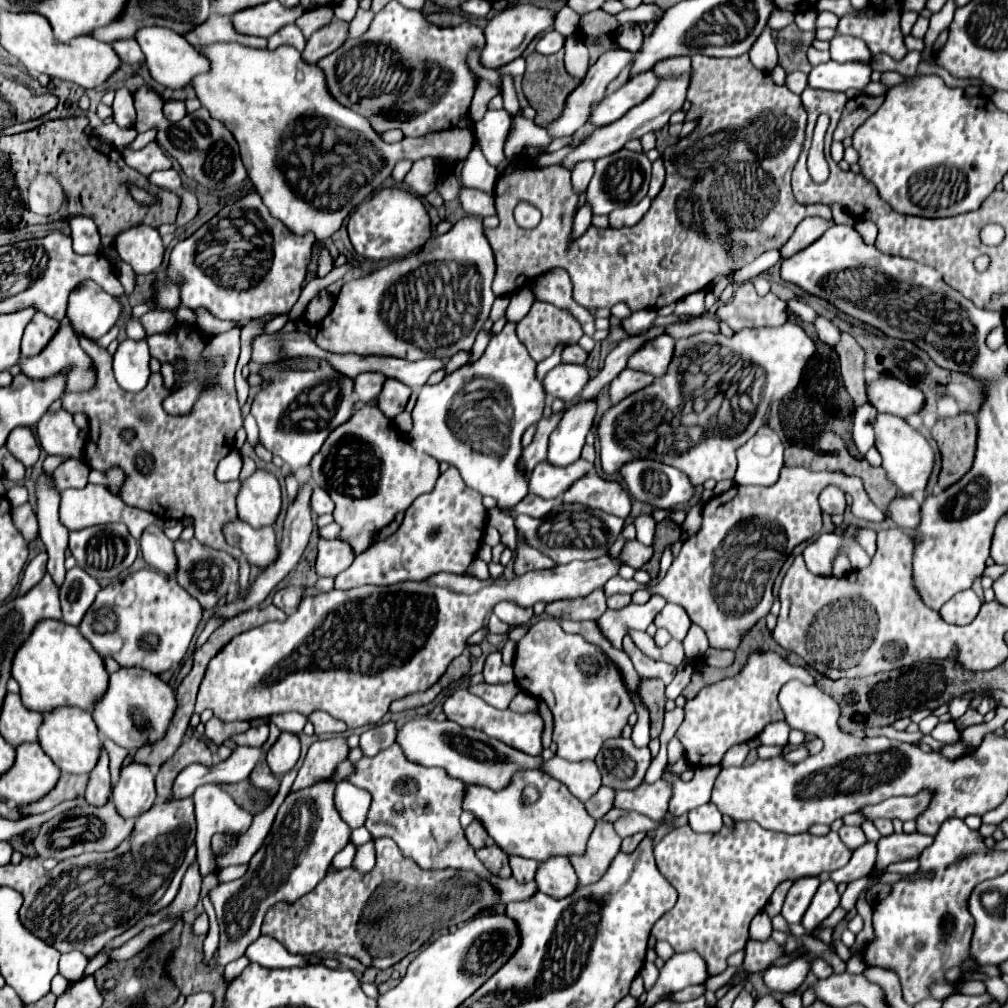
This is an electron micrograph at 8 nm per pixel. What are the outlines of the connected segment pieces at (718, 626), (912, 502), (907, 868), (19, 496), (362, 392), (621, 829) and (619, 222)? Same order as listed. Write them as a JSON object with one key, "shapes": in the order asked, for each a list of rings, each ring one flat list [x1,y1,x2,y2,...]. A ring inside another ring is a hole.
{"shapes":[[[782,468,780,480,774,486,732,486,728,492,706,502,698,534,684,542,680,556,652,594,680,604,690,620,706,632,712,648,734,652,742,636,770,612,774,604,772,584,788,554,822,530,818,496,828,484,856,498,858,518,870,522,886,520,864,492,858,476,842,470,812,472,806,468]],[[906,496,906,498,896,498,890,504,890,520,902,530,916,530,920,524,920,500]],[[910,860,910,862,898,862,898,864,890,864,886,870,888,872,896,872,896,874,912,874,918,868,918,860]],[[16,484,16,486,12,486,12,488,6,492,6,498,10,500,12,508,18,508,18,506,28,502,28,490,26,490,24,484]],[[364,372,364,374,358,374,354,378,354,392,356,392,358,400,364,402,364,404,372,402,380,394,384,380,386,378,380,372]],[[628,812,624,818,620,818,616,822,616,832,620,838,626,838,626,836,632,836,636,832,652,832,660,826,660,822,654,822,642,814,636,814,636,812]],[[644,198,638,204,622,206,610,214,610,226,612,228,622,228,622,226,634,226,642,220,642,216,648,212,648,206,652,204,652,198]]]}

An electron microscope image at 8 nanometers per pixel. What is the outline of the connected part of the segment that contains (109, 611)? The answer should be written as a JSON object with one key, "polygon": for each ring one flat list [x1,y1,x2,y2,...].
{"polygon":[[144,568,102,588,78,628,102,658,110,656,120,666,138,666,158,676,182,662,202,622,202,610,202,604,174,578]]}

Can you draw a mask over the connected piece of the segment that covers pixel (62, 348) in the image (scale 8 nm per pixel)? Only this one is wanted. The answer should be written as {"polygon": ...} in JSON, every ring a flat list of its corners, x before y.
{"polygon":[[62,322,56,336,50,340,50,344,38,356,22,358,20,366,22,366,22,372,26,376,32,376,34,380,44,380,44,376,56,376,56,372,64,372,64,368,68,368,68,384,64,388,64,392,68,392,68,394,70,392,86,392,86,390,92,390,96,386,94,360,80,348,78,334,74,332,74,328,68,322]]}

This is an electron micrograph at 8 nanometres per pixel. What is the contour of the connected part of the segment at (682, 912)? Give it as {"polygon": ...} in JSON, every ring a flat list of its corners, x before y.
{"polygon":[[736,822,734,830,722,828,718,834,696,834,688,826,672,828,654,846,654,856,662,876,678,890,678,902,656,922,652,934,672,944,676,952,700,952,710,976,720,974,728,966,728,956,746,946,752,918,766,906,780,882,830,874,842,868,850,854,836,832,820,838,790,836,764,830,756,822]]}

